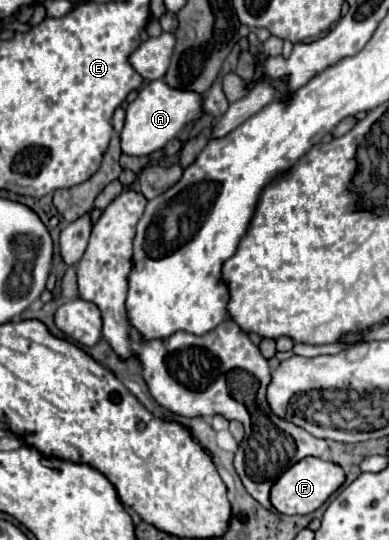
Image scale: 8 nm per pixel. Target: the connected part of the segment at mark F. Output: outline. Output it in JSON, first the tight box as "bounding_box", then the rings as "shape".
{"bounding_box":[271,457,345,515],"shape":[[[305,457],[297,461],[293,467],[289,467],[275,481],[275,485],[271,487],[271,503],[283,515],[295,515],[295,513],[307,515],[319,509],[343,485],[343,481],[345,481],[345,473],[337,463],[319,457]]]}

